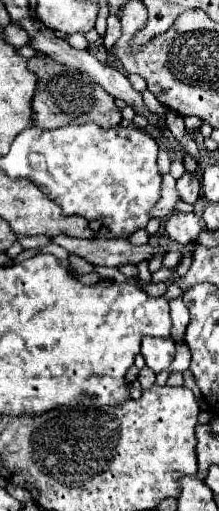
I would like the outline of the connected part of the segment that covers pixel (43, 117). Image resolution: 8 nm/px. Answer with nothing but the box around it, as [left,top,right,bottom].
[27,56,121,128]

